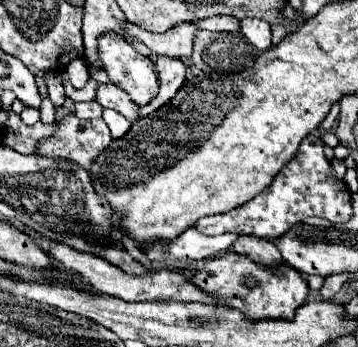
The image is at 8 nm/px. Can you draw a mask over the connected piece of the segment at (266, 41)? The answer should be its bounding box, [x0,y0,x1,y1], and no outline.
[240,18,272,50]

